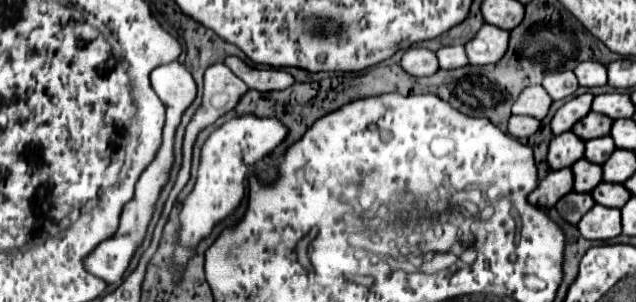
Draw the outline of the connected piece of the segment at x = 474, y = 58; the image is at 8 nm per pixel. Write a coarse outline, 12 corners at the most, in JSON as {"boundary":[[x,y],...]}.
{"boundary":[[484,24],[464,46],[472,66],[498,62],[508,30]]}

